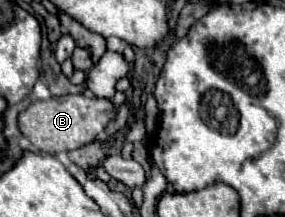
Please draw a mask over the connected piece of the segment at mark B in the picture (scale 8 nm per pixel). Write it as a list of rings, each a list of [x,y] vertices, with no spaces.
[[[67,94],[67,96],[59,96],[59,98],[31,102],[19,114],[17,126],[19,126],[21,134],[27,136],[37,150],[43,150],[47,154],[57,154],[57,152],[75,150],[83,144],[93,142],[97,138],[97,134],[105,130],[105,126],[109,124],[111,118],[115,118],[115,108],[113,108],[111,100],[87,98],[83,94]]]

